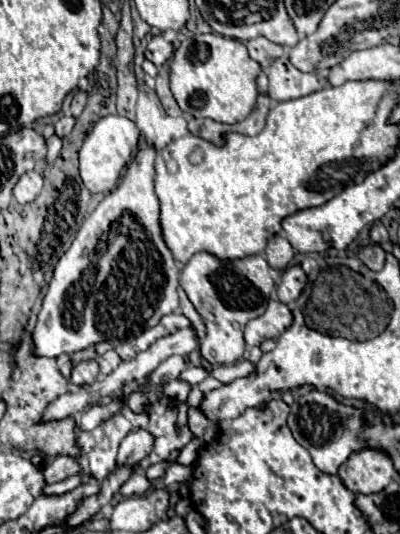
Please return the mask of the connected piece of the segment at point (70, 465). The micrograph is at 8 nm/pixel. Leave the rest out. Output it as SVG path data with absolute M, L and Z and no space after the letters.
M55 456L55 460L49 462L47 468L43 470L47 484L65 480L67 476L73 476L79 472L81 472L81 464L77 458L71 458L71 456Z

